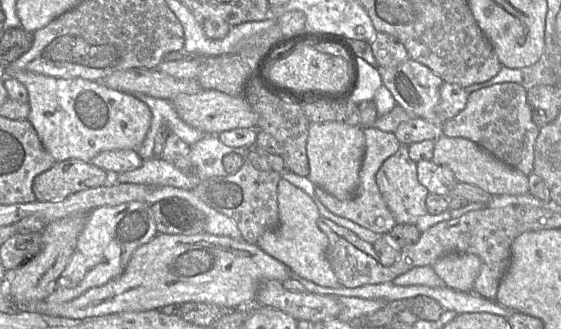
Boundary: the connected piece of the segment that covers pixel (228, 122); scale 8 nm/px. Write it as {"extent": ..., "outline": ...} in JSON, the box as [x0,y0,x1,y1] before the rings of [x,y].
{"extent":[171,90,257,136],"outline":[[[202,90],[199,93],[191,95],[181,94],[171,101],[179,118],[205,135],[217,136],[223,131],[237,128],[256,129],[257,115],[241,95],[230,96],[217,90]]]}

